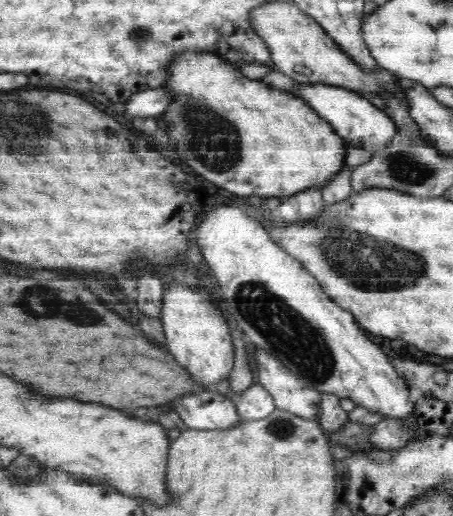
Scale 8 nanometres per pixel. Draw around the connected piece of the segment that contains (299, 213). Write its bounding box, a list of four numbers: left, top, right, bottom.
[278,189,326,224]

